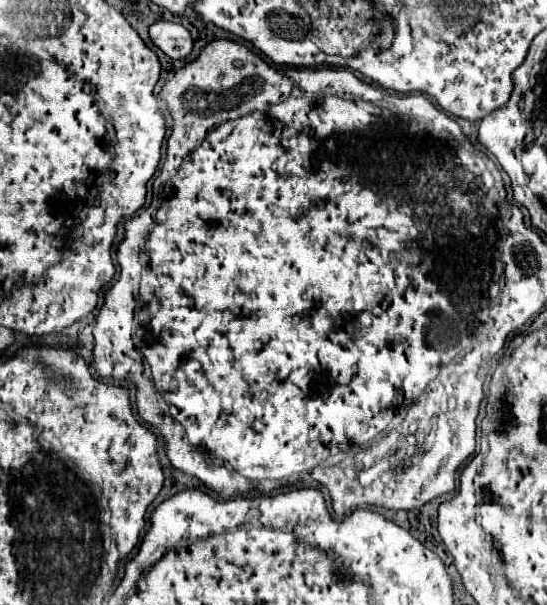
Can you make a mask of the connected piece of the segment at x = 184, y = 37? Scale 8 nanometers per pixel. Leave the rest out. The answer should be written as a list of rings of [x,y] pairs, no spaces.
[[[157,21],[151,25],[149,35],[151,35],[151,41],[171,59],[187,57],[193,47],[189,31],[179,23]]]

